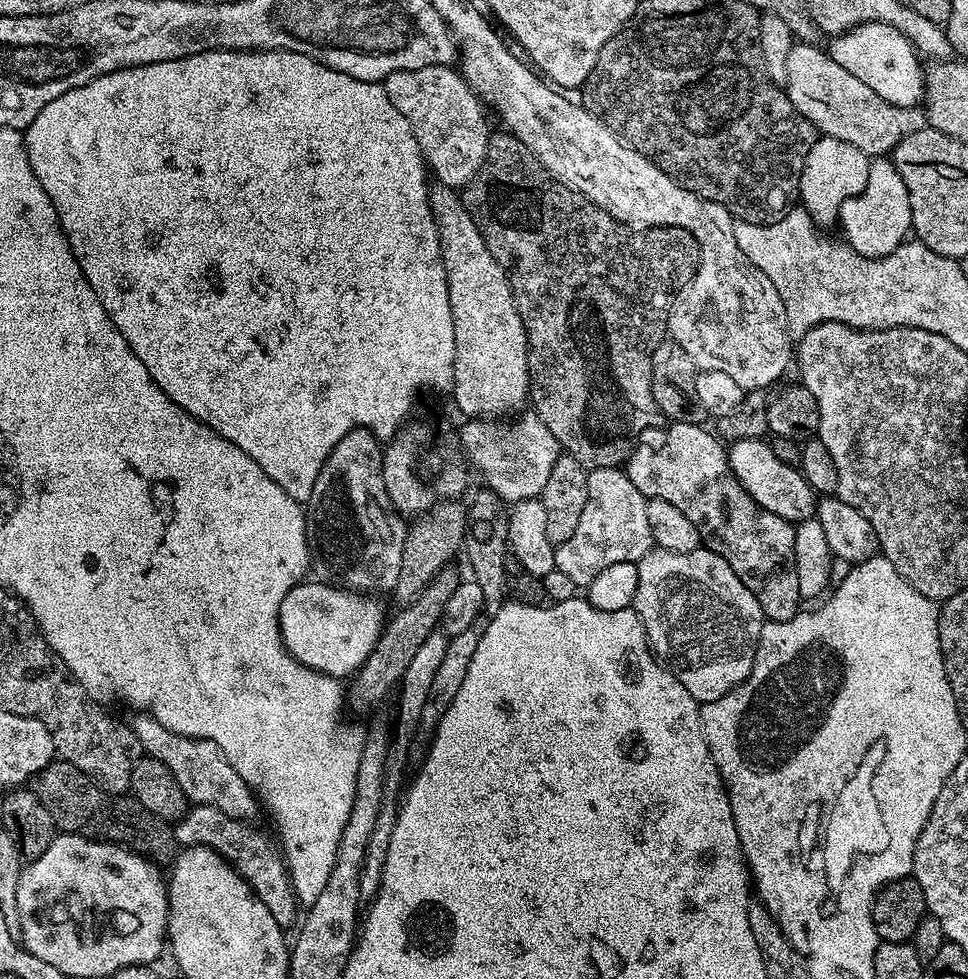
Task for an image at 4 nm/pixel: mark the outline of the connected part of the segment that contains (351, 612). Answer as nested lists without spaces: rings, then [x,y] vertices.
[[[301,582],[282,598],[280,637],[284,649],[301,664],[327,676],[348,678],[366,662],[376,648],[386,623],[379,599],[340,589],[333,584]]]

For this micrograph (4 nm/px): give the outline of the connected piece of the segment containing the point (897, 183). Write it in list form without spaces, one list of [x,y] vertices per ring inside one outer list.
[[[876,158],[869,163],[866,186],[854,198],[842,202],[838,228],[844,231],[843,243],[859,256],[871,260],[890,254],[909,239],[912,232],[910,194],[906,190],[906,182],[902,182],[902,174],[898,174],[891,159]]]

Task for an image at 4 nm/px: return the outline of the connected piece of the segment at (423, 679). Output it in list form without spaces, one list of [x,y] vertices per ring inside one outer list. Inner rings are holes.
[[[437,630],[422,642],[421,648],[415,652],[410,666],[406,666],[406,674],[400,680],[398,693],[400,701],[396,704],[396,716],[394,715],[394,735],[390,754],[386,758],[386,774],[384,775],[384,801],[382,812],[378,814],[378,822],[374,826],[374,834],[370,834],[370,842],[364,859],[364,869],[360,875],[360,895],[365,901],[371,902],[376,899],[376,892],[385,883],[384,863],[388,860],[388,851],[392,848],[392,828],[388,825],[388,815],[396,808],[396,791],[405,785],[404,766],[408,762],[408,743],[412,740],[416,728],[421,725],[420,715],[422,706],[426,706],[426,694],[430,694],[430,686],[434,682],[434,674],[442,663],[442,657],[446,655],[446,646],[449,637],[443,631]]]

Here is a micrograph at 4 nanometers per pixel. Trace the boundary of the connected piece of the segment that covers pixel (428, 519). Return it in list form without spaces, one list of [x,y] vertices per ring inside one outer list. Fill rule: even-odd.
[[[460,502],[437,503],[419,517],[416,525],[407,529],[402,550],[402,567],[398,570],[398,582],[394,595],[400,602],[411,602],[426,587],[438,570],[449,567],[463,549],[464,533],[468,526],[468,513]]]

